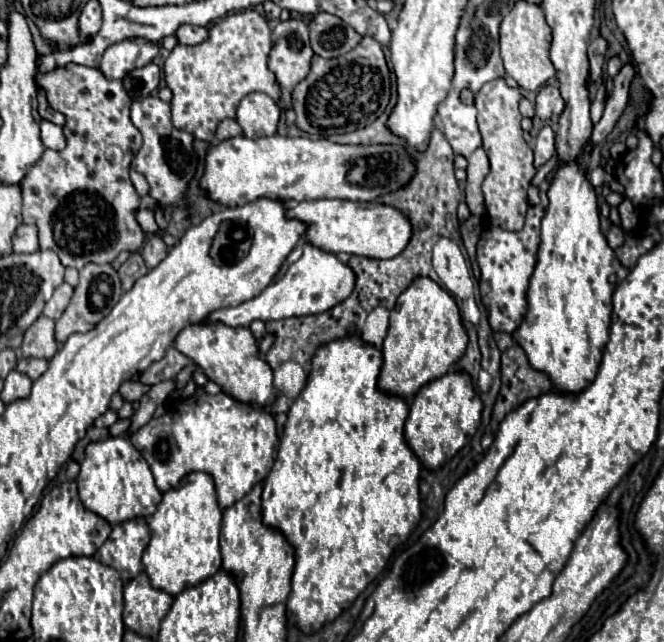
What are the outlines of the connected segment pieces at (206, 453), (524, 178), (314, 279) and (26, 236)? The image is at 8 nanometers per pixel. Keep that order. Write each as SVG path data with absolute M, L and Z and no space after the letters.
M198 388L194 396L178 402L162 418L150 420L132 434L130 442L148 462L160 492L168 492L186 474L200 470L214 478L218 504L228 508L268 476L274 464L278 434L274 418L262 408L240 404L222 392L212 396Z
M504 78L492 80L482 86L476 98L478 108L478 128L482 134L482 148L490 158L490 174L482 182L484 198L486 198L486 216L490 226L498 226L502 230L522 230L524 216L528 210L526 204L526 190L530 188L530 180L536 172L532 166L534 154L526 140L522 138L520 120L522 114L518 110L520 90L510 88Z
M302 242L302 256L286 268L286 274L280 274L254 298L232 308L214 310L212 314L206 316L204 322L206 324L222 322L230 328L238 328L238 326L248 326L252 320L268 322L268 320L282 320L292 316L320 314L346 300L346 296L350 296L352 290L354 290L354 272L350 270L350 266L342 264L334 254L324 252L308 242Z
M28 224L18 226L18 232L14 232L14 240L12 240L12 252L20 254L20 252L36 252L36 250L38 250L36 226L28 226Z

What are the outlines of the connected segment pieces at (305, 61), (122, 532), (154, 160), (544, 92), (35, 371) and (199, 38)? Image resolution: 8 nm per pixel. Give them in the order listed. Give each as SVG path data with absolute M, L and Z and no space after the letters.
M302 20L278 22L272 30L272 52L268 58L268 68L276 74L282 96L278 106L290 110L292 88L306 78L310 72L310 60L314 52L310 48L308 26Z
M134 518L112 528L112 534L100 548L100 562L118 572L142 572L142 552L150 542L150 528L144 518Z
M146 96L146 100L132 102L132 122L142 132L144 144L132 160L132 168L146 176L150 184L150 196L158 200L160 206L182 204L182 196L188 188L188 180L196 172L196 152L192 148L192 136L188 132L176 130L170 122L170 104L156 96Z
M546 84L544 88L540 88L540 92L536 96L534 110L536 110L536 116L542 118L542 120L556 118L564 110L564 100L562 100L558 88L550 86L550 84Z
M18 358L18 366L16 366L16 370L28 374L32 380L38 380L38 376L42 376L46 368L48 368L48 362L40 358Z
M182 24L176 32L176 38L180 44L186 44L186 46L196 46L200 42L204 42L208 36L208 28L202 28L202 26L192 26L192 24Z

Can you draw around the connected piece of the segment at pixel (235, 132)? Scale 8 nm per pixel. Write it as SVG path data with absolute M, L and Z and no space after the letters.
M226 118L218 124L218 132L216 132L218 140L226 140L226 138L234 138L234 136L242 136L242 128L236 120Z

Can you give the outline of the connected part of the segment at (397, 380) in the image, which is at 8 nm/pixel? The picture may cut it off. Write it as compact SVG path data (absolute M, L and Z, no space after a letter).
M416 278L390 312L390 328L382 344L384 364L378 376L378 388L390 396L410 400L424 384L444 376L460 360L466 344L468 336L454 298L434 280Z

